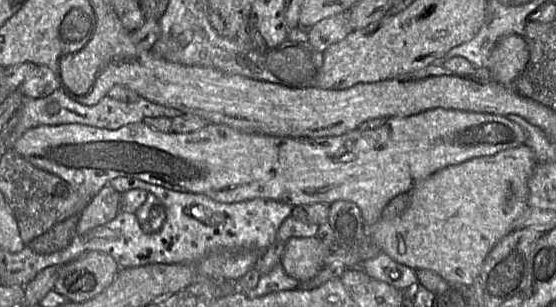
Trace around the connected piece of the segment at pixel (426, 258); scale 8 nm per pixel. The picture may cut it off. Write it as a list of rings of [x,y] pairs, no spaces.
[[[522,144],[495,155],[472,158],[442,168],[415,185],[409,193],[407,209],[393,219],[380,218],[367,226],[368,235],[381,252],[414,270],[430,270],[450,284],[471,286],[478,279],[481,267],[493,247],[517,228],[517,221],[528,208],[528,181],[536,166],[534,152]]]

